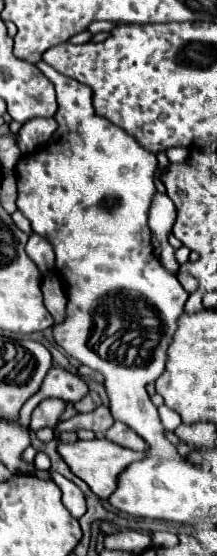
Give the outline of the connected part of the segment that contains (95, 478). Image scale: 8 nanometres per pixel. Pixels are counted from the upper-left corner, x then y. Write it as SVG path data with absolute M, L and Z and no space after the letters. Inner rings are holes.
M106 438L98 440L76 440L76 442L58 442L58 454L62 456L62 460L70 466L70 470L80 478L84 480L90 490L100 496L102 500L106 500L114 490L116 490L116 480L118 480L118 474L132 462L136 460L142 460L146 454L144 452L134 452L134 450L128 450L128 448L122 448Z

